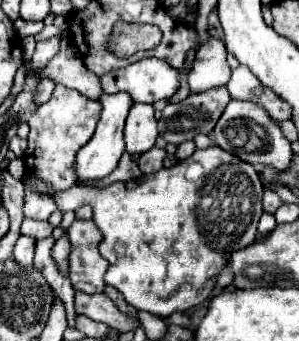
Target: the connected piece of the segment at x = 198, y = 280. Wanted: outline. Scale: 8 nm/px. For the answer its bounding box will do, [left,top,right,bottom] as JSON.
[22,145,264,319]

